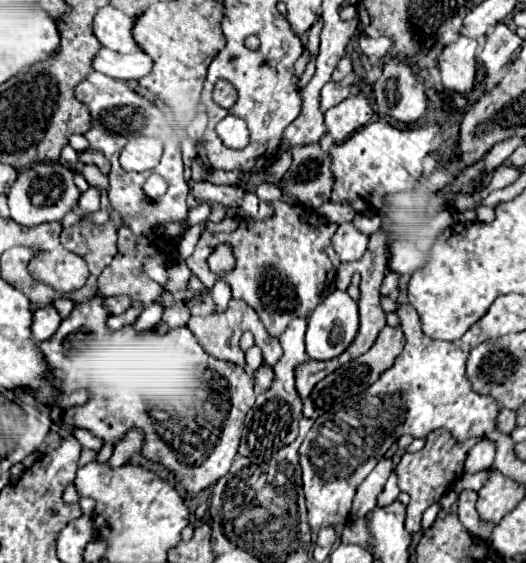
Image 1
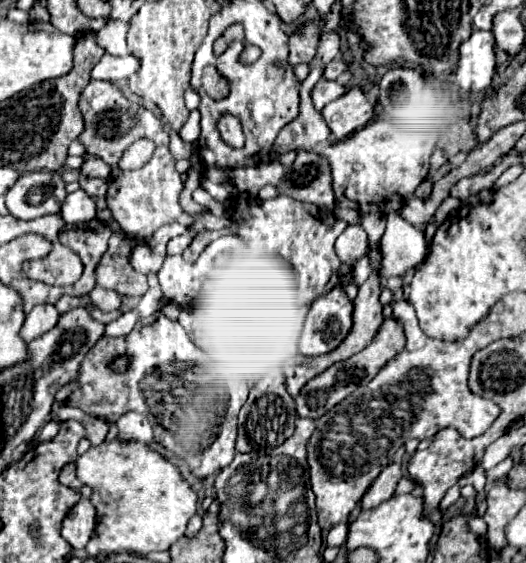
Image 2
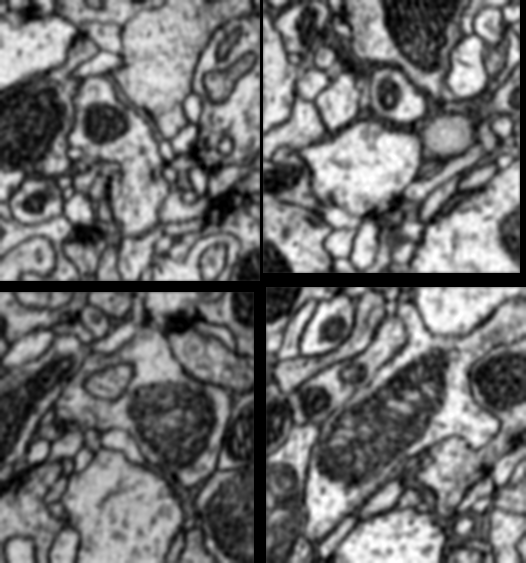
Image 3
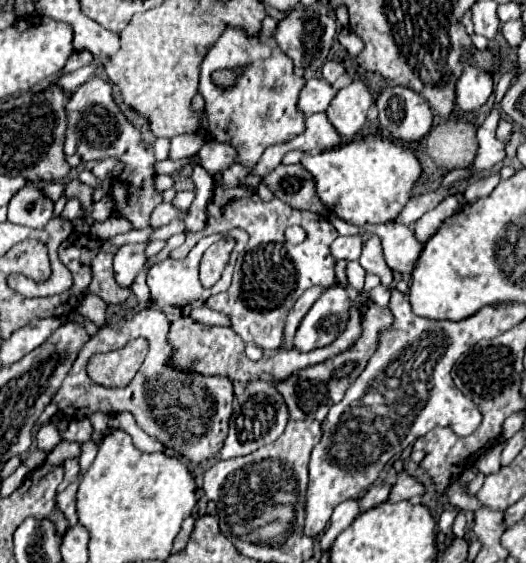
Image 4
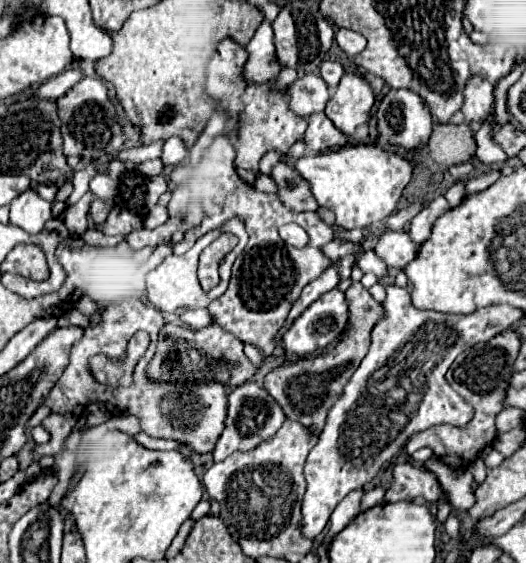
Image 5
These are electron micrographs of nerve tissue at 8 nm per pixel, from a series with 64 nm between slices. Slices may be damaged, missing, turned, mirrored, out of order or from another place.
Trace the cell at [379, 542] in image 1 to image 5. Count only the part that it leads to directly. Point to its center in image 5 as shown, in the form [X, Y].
[388, 552]

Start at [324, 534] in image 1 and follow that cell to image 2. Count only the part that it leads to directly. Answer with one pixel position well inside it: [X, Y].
[337, 535]

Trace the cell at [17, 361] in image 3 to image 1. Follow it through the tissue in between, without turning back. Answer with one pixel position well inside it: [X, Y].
[47, 321]

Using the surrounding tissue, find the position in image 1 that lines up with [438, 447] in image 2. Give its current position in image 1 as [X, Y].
[428, 449]

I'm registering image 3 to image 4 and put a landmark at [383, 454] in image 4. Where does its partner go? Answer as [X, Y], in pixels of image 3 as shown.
[388, 460]

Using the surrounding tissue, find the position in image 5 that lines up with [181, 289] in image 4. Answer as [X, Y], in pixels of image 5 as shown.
[181, 289]

